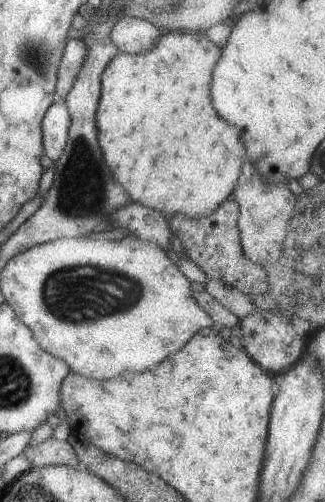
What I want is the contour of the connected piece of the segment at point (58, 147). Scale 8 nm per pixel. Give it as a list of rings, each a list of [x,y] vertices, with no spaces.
[[[65,100],[56,101],[47,110],[42,122],[44,155],[57,162],[65,150],[71,116]]]

